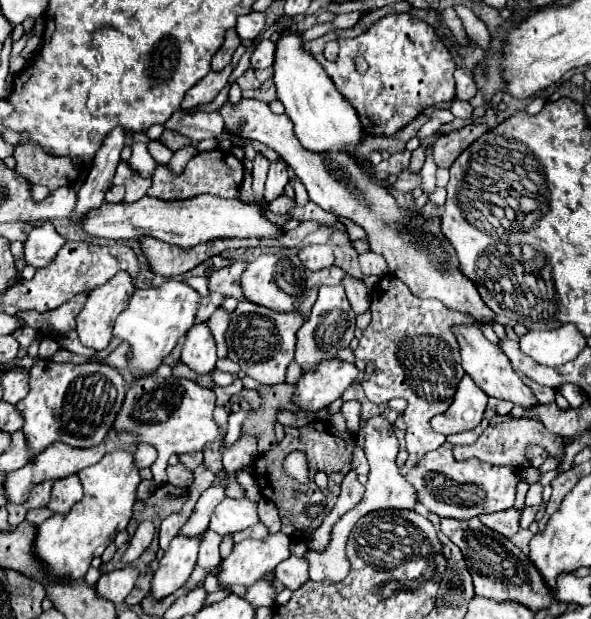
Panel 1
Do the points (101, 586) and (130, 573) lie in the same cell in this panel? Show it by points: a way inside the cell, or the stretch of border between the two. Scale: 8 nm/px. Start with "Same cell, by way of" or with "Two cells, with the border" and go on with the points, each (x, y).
Same cell, by way of (116, 589)

